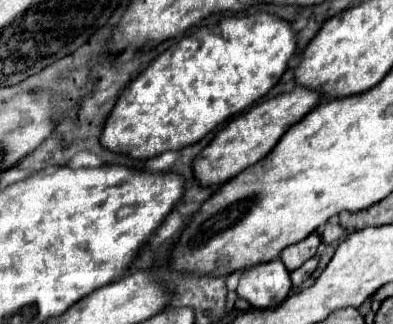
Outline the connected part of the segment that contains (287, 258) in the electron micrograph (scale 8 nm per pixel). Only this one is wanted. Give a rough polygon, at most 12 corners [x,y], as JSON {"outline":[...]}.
{"outline":[[319,235],[283,249],[281,261],[295,271],[317,253]]}

